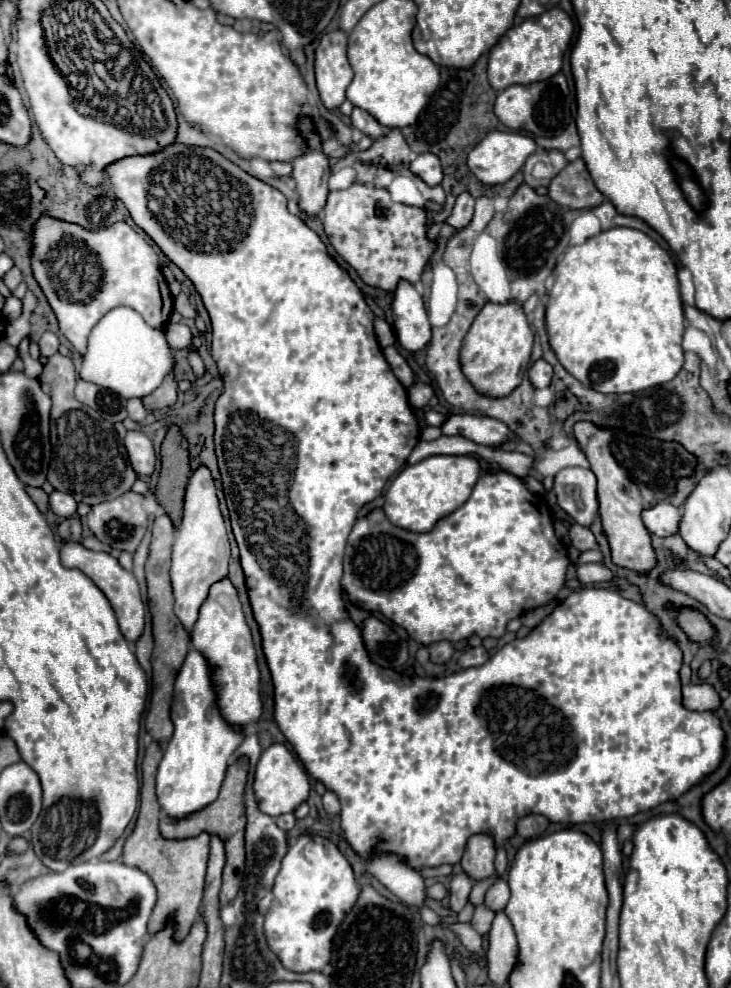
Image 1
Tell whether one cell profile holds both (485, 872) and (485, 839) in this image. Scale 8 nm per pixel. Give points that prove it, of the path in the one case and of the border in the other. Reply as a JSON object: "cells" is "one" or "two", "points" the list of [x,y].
{"cells":"one","points":[[483,872],[474,852]]}

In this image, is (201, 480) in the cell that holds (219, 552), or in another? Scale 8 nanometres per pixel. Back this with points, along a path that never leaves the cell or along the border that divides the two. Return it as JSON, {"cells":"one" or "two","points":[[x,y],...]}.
{"cells":"one","points":[[201,518]]}

